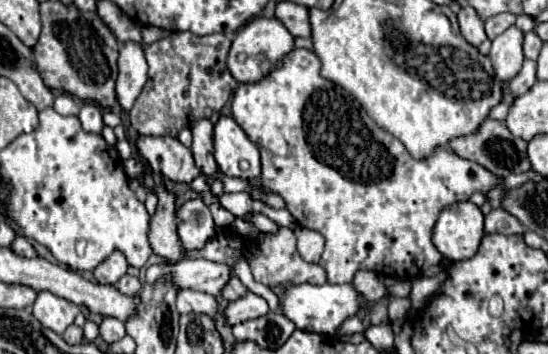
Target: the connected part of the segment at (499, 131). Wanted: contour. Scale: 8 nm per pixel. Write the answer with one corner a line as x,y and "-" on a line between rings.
486,118
480,128
468,136
458,136
452,138
448,142
448,146
462,158
472,160
480,166
484,166
486,170
490,170
496,176
508,176
508,174
522,174
530,170
530,162
526,156
526,142
518,140
516,136
512,136
512,132
506,128
506,124

